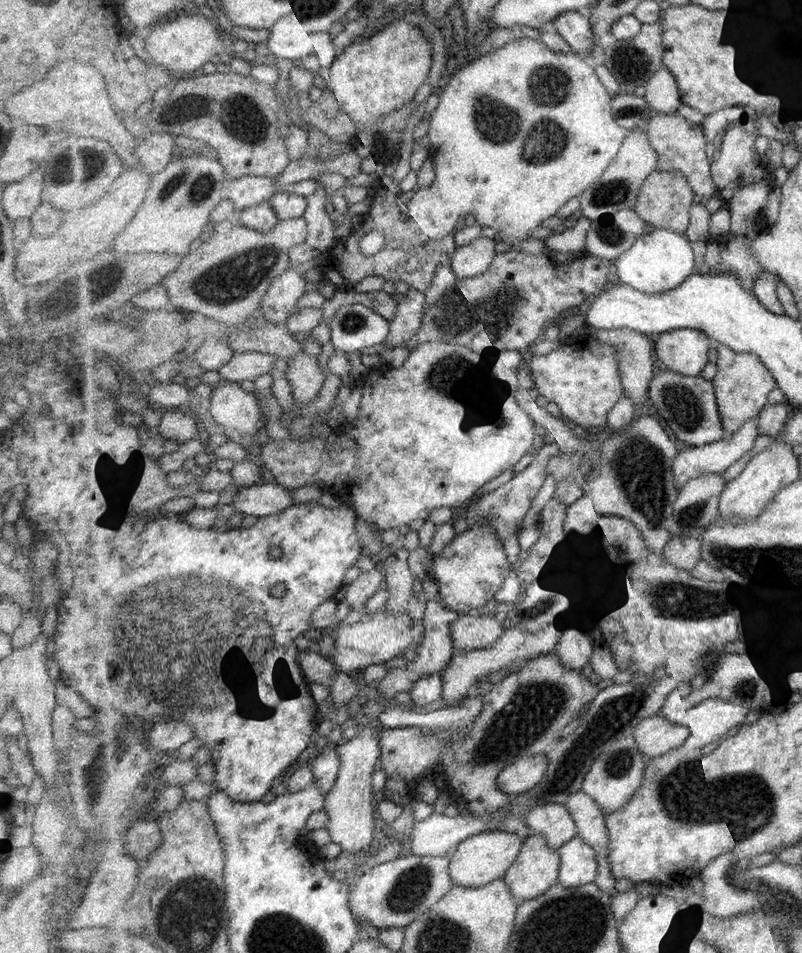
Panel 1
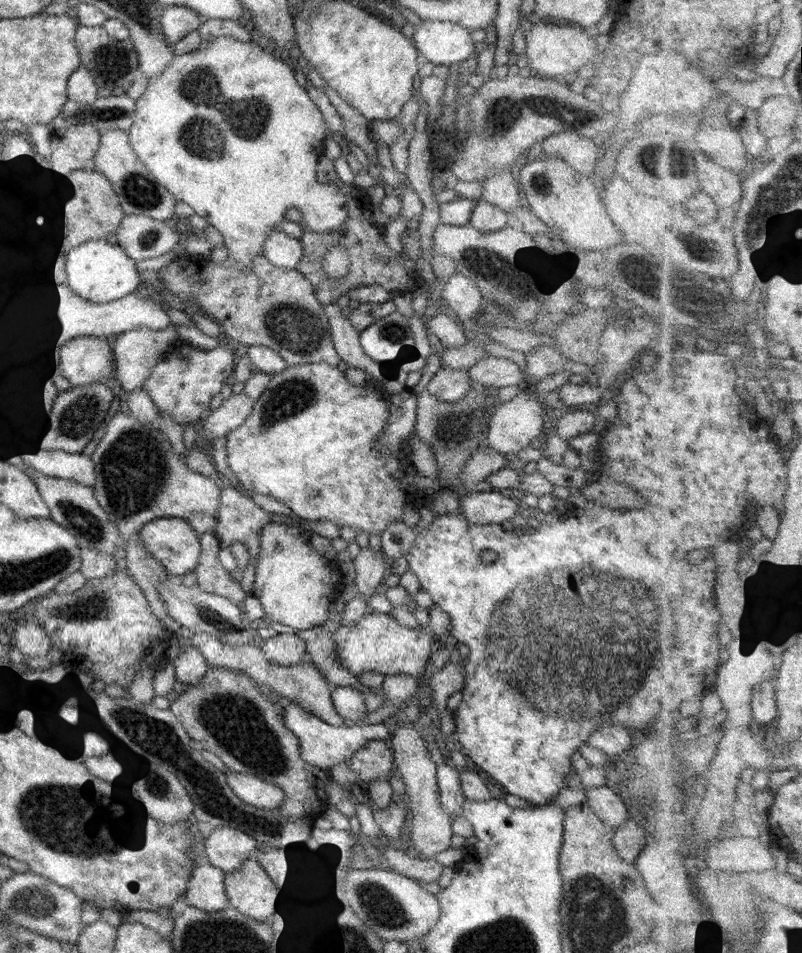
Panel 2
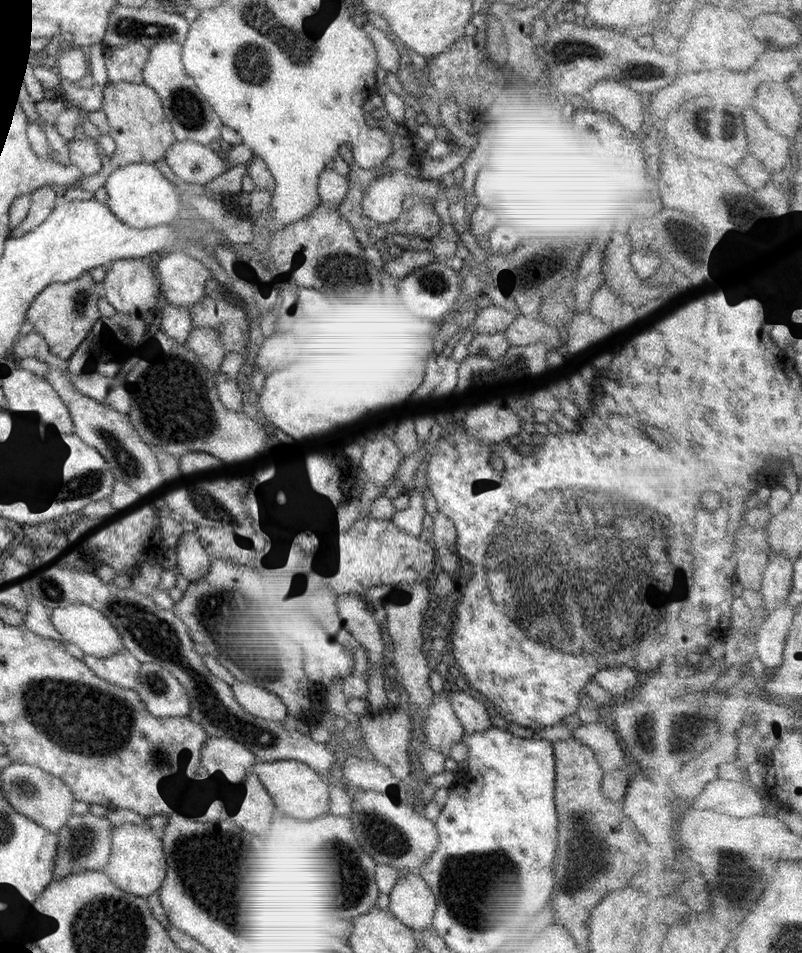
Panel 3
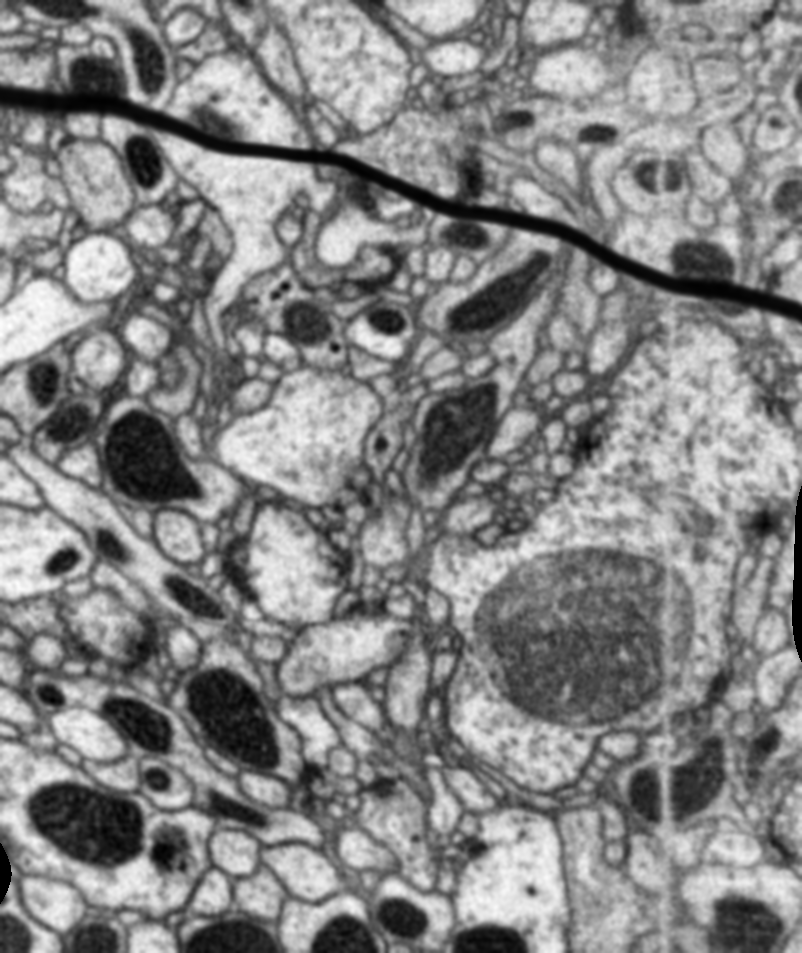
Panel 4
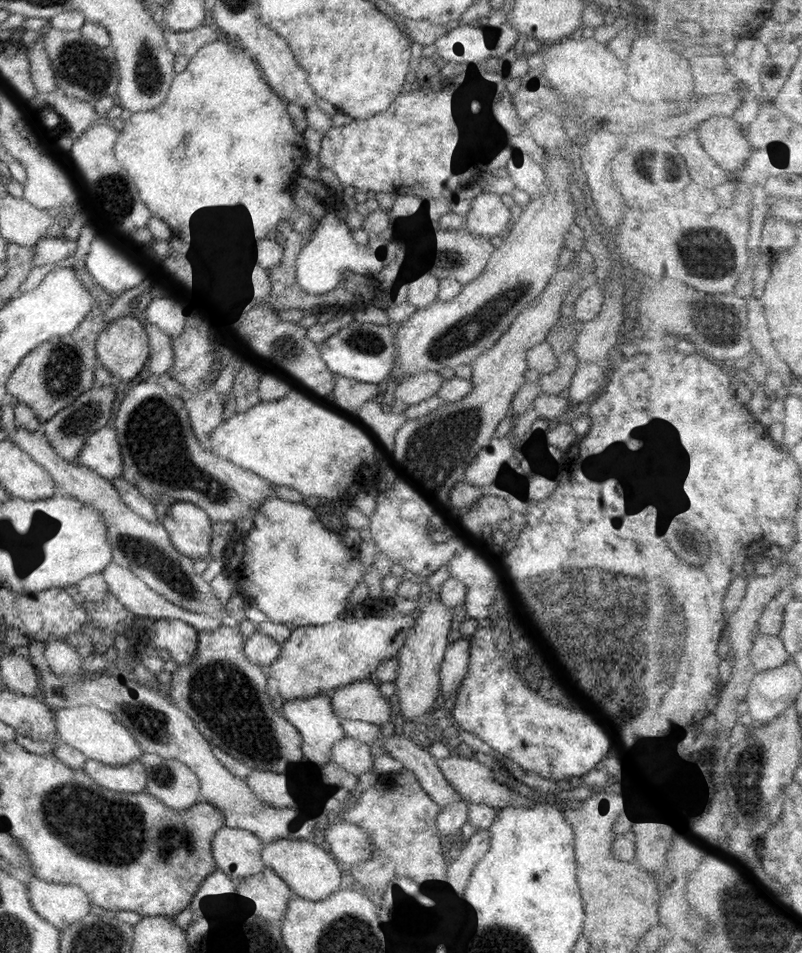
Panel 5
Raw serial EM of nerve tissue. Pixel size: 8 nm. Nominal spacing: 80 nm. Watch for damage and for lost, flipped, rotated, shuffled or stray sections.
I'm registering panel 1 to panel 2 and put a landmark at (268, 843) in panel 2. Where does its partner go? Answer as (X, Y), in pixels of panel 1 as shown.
(511, 825)

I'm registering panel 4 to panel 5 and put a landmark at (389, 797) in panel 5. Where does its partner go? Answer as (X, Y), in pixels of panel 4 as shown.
(383, 801)

